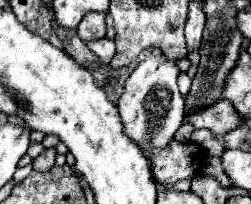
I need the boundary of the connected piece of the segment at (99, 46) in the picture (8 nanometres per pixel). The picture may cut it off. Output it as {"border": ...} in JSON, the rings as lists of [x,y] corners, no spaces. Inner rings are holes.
{"border":[[[103,38],[103,40],[85,42],[85,44],[87,44],[87,48],[89,48],[91,52],[95,52],[95,54],[105,62],[105,64],[111,62],[111,58],[113,58],[113,54],[115,54],[115,42],[113,42],[113,40]]]}

